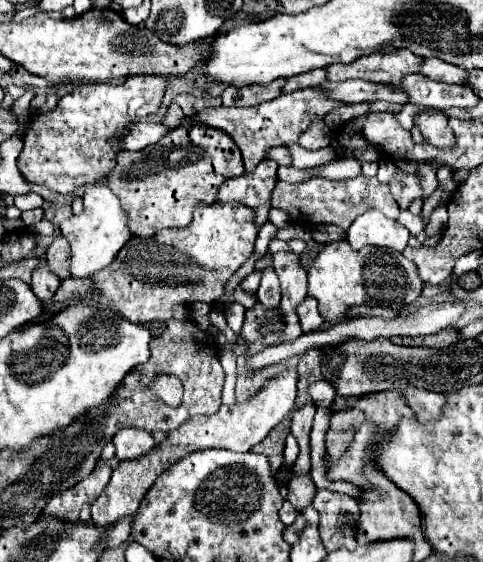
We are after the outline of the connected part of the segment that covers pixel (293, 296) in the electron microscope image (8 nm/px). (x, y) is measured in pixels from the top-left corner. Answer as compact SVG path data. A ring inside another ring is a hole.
M278 252L274 254L274 270L282 284L282 302L280 312L284 320L284 328L280 330L284 340L296 340L302 334L296 306L308 296L306 272L300 266L300 258L294 252Z

